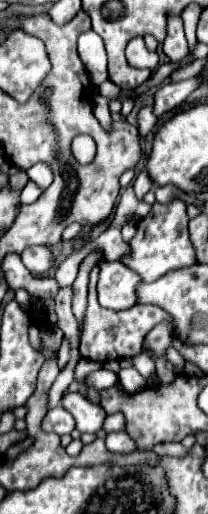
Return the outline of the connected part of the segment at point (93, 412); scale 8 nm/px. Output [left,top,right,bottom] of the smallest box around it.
[60,394,106,432]

